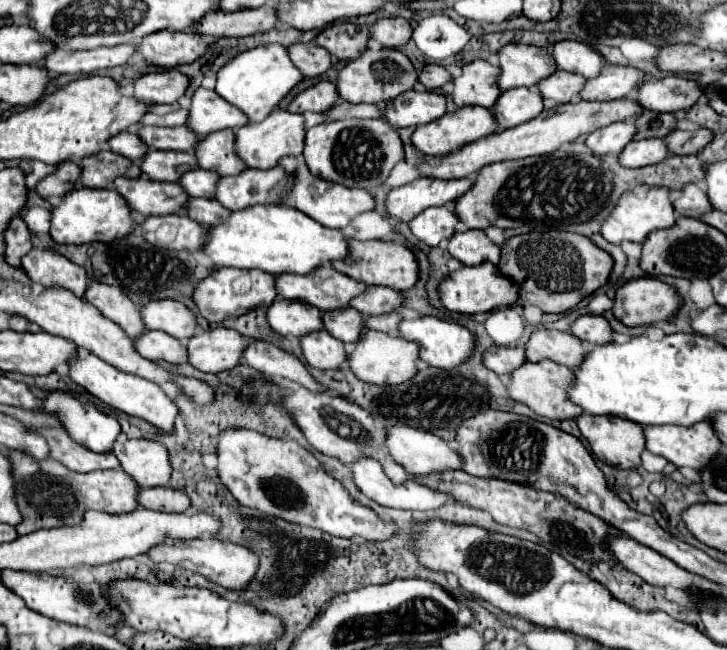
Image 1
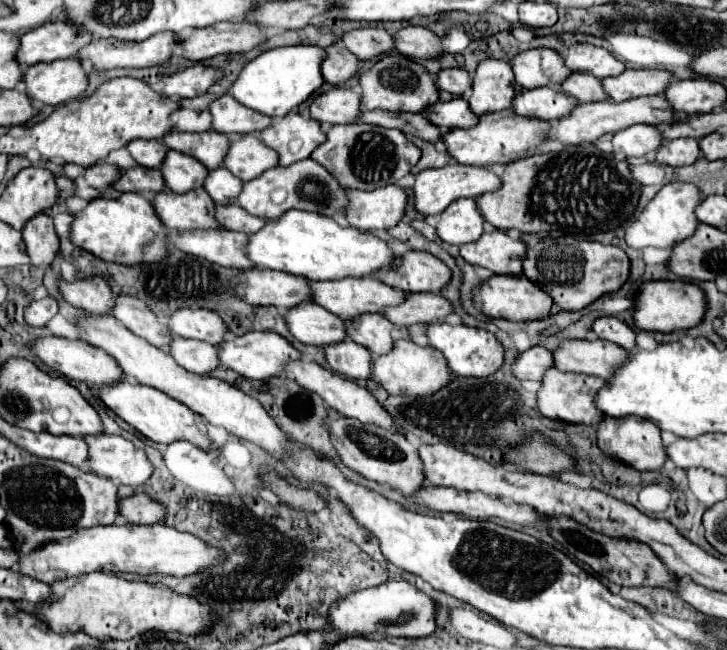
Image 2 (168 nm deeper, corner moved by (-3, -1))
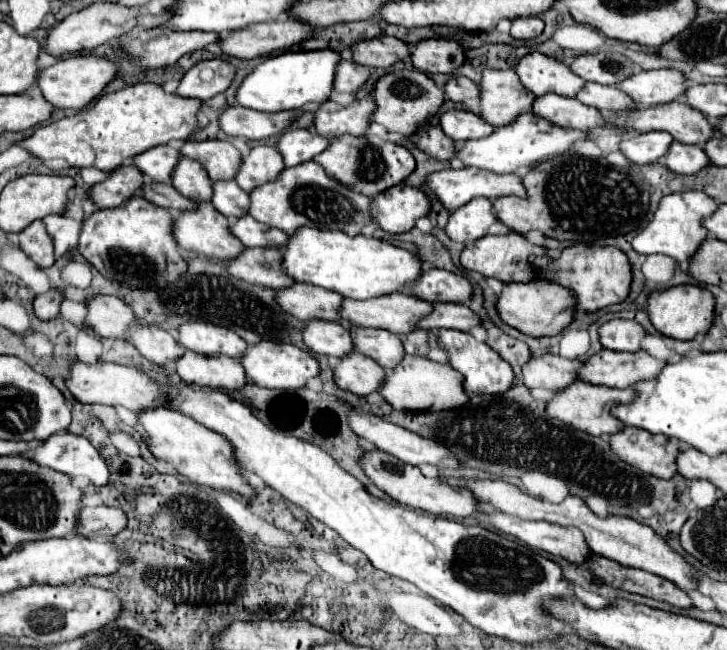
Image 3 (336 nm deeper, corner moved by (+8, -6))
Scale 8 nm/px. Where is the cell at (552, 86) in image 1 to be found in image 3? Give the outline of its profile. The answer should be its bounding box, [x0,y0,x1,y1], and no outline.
[576,83,636,113]

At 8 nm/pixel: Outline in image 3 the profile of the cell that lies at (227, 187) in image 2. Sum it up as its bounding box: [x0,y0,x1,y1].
[212,181,248,217]

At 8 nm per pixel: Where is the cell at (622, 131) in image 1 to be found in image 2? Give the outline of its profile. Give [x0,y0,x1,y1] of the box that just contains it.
[613,124,663,158]

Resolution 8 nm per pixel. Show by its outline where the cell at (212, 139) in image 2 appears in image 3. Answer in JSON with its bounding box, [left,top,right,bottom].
[180,139,240,181]

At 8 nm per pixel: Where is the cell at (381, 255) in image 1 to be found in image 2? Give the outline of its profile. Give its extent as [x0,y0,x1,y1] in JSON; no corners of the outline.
[377,252,451,292]

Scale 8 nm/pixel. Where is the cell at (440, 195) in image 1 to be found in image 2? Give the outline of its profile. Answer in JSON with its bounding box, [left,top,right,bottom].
[413,164,501,214]

